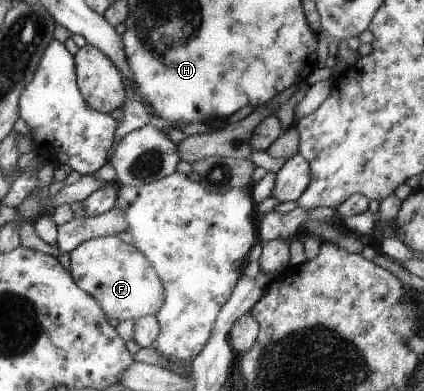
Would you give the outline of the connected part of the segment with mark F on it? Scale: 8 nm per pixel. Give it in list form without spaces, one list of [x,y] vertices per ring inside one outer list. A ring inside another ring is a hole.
[[[116,235],[91,238],[77,244],[69,252],[68,274],[82,292],[96,300],[106,318],[124,321],[144,315],[155,316],[166,300],[166,287],[144,254]]]

